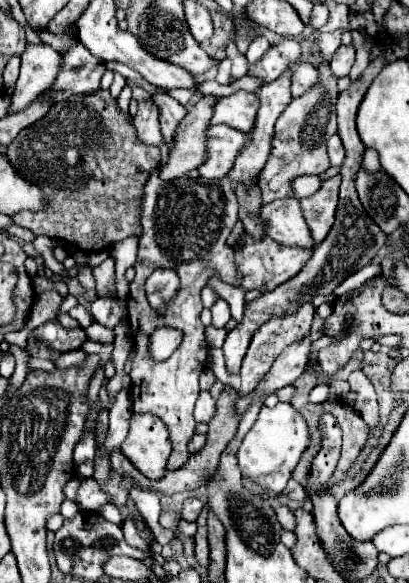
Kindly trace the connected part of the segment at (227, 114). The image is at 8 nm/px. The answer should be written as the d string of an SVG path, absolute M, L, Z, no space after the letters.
M237 91L231 97L221 97L215 105L211 123L225 123L231 125L243 133L253 131L255 127L255 115L259 109L259 97L257 93Z

